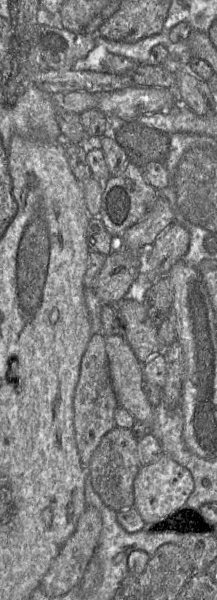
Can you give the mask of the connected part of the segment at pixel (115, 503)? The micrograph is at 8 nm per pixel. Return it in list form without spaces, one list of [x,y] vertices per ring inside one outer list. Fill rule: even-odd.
[[[114,427],[102,437],[87,467],[95,492],[106,506],[116,512],[134,506],[133,482],[142,466],[138,457],[138,441],[131,429]]]

